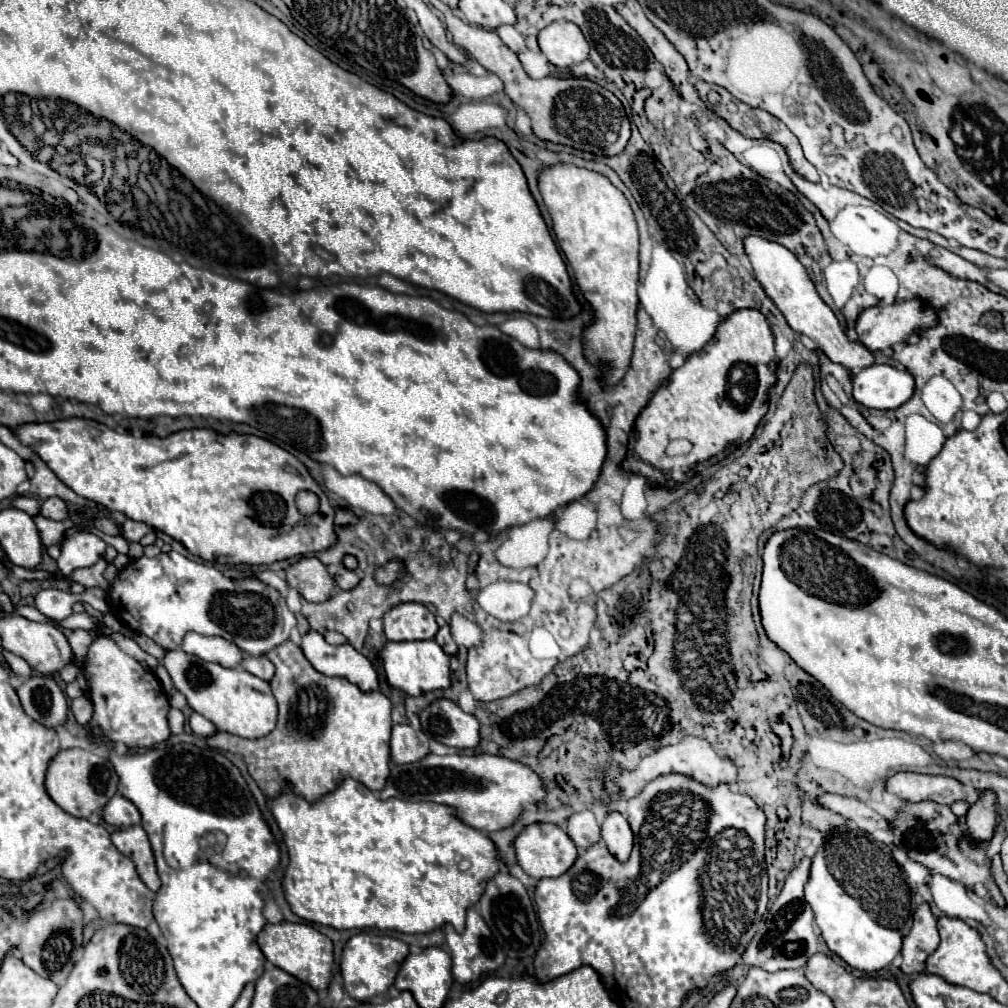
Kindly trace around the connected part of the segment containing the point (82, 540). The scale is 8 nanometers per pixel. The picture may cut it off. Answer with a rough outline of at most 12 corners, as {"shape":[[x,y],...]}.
{"shape":[[79,528],[67,530],[57,560],[69,576],[105,556],[105,542]]}

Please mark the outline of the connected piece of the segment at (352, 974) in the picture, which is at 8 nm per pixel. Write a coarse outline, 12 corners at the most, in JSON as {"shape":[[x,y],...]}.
{"shape":[[351,936],[341,955],[345,992],[385,996],[409,946],[393,936]]}

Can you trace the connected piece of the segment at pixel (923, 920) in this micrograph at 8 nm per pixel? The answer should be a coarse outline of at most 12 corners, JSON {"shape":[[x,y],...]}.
{"shape":[[927,902],[903,938],[905,974],[925,968],[939,946],[937,918]]}

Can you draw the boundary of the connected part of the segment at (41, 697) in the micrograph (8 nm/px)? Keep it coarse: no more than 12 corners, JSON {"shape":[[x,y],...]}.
{"shape":[[51,676],[17,690],[25,714],[45,726],[65,724],[67,698]]}

